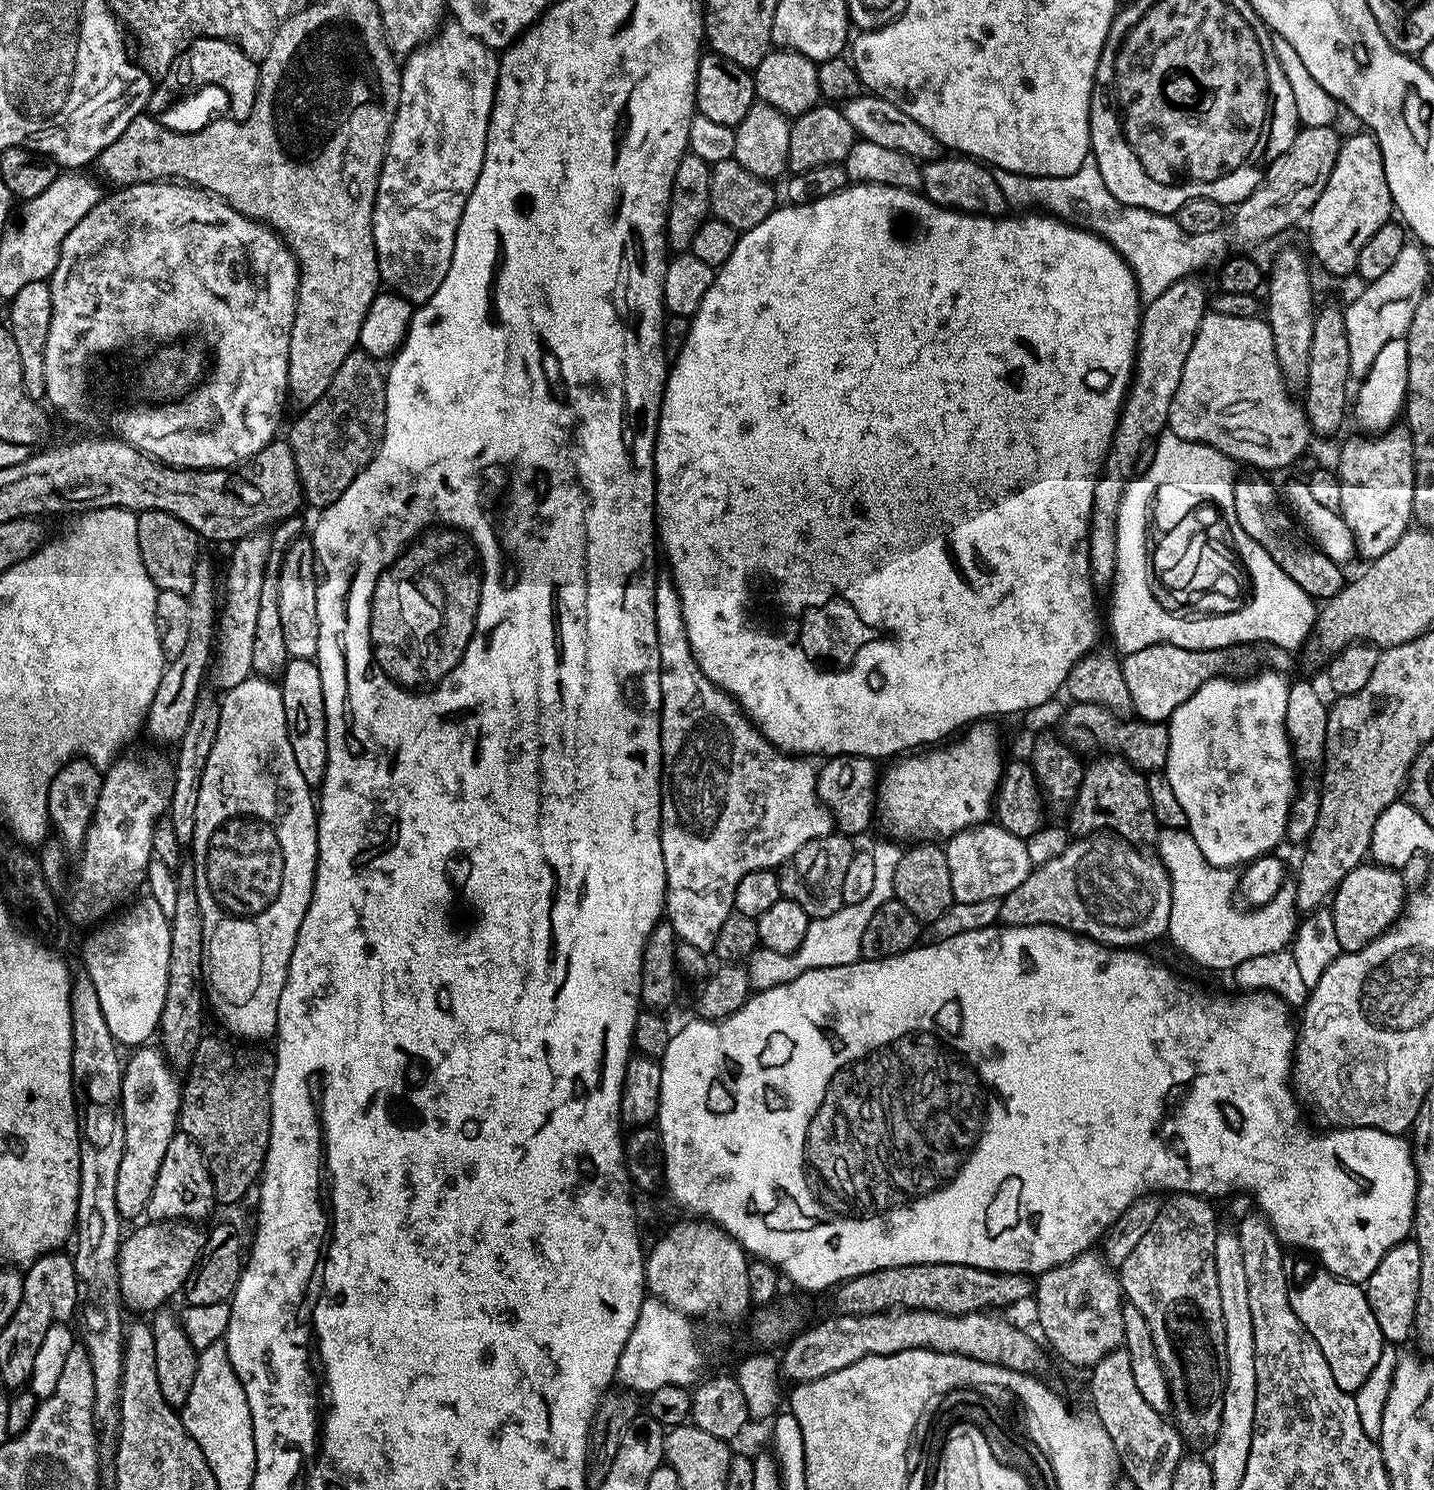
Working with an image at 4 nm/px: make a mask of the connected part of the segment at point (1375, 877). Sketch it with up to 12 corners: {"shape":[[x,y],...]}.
{"shape":[[1365,862],[1330,897],[1340,951],[1389,931],[1404,909],[1397,869]]}

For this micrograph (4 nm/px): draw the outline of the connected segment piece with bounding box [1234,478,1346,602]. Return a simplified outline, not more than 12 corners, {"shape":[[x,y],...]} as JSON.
{"shape":[[1237,479],[1239,531],[1313,600],[1345,569],[1301,535],[1270,481]]}

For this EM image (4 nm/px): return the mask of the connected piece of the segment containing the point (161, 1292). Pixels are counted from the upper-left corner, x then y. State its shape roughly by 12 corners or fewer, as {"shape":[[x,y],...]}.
{"shape":[[144,1222],[116,1255],[125,1309],[151,1314],[204,1248],[195,1223]]}

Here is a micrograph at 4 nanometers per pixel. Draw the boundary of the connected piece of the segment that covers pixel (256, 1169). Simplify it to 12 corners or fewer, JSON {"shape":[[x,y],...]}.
{"shape":[[206,1034],[178,1128],[216,1200],[264,1171],[276,1057]]}

